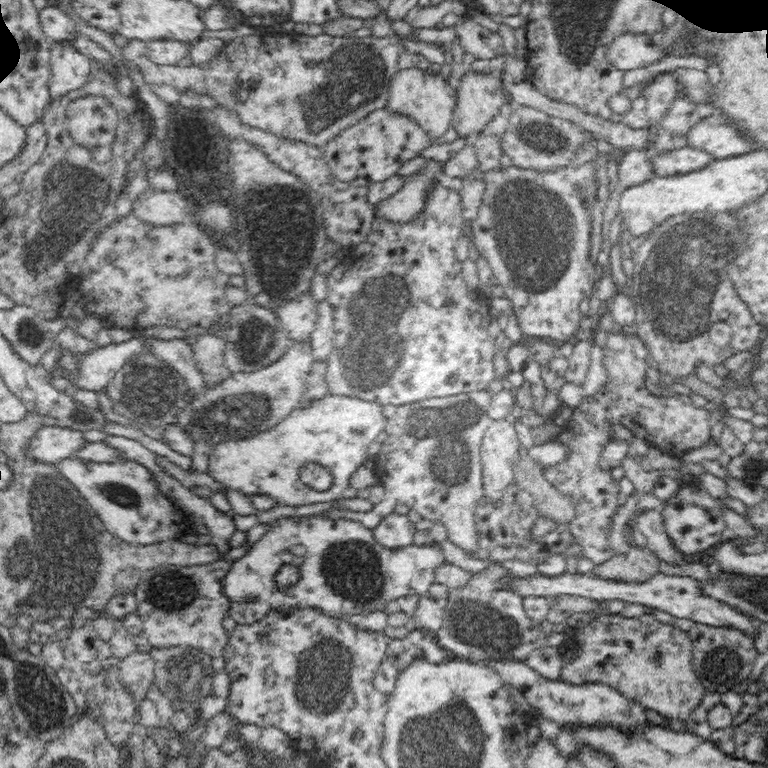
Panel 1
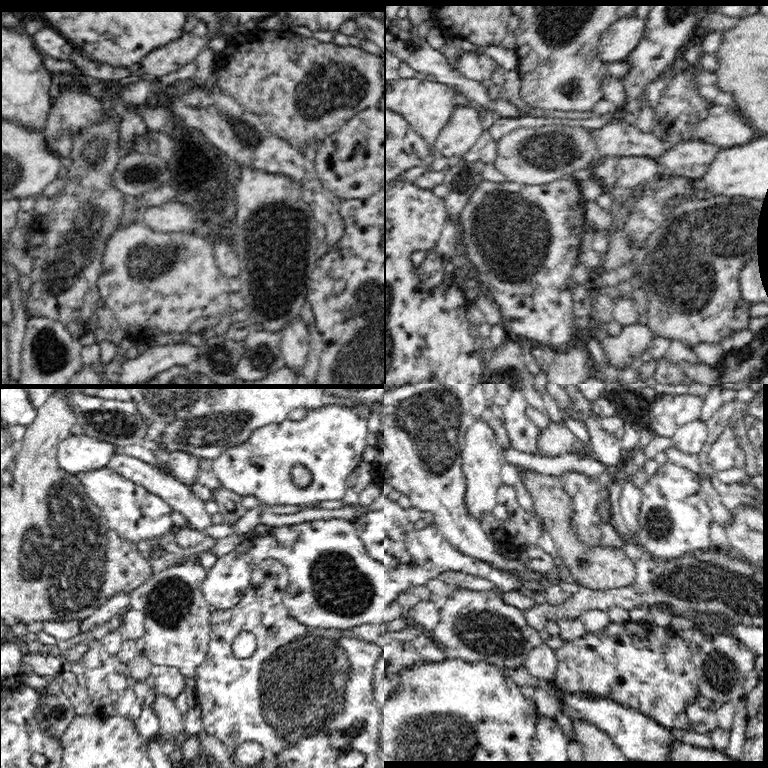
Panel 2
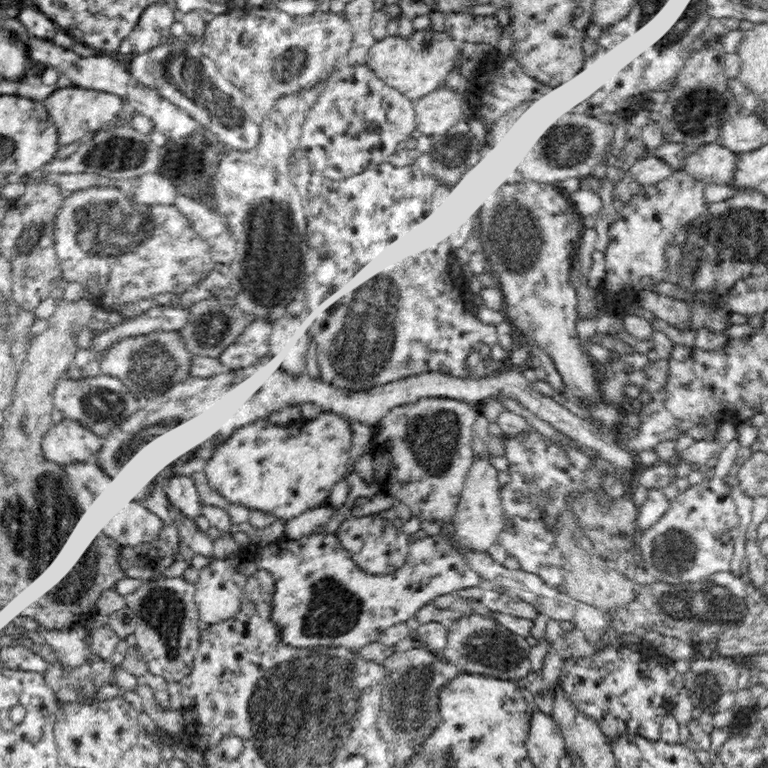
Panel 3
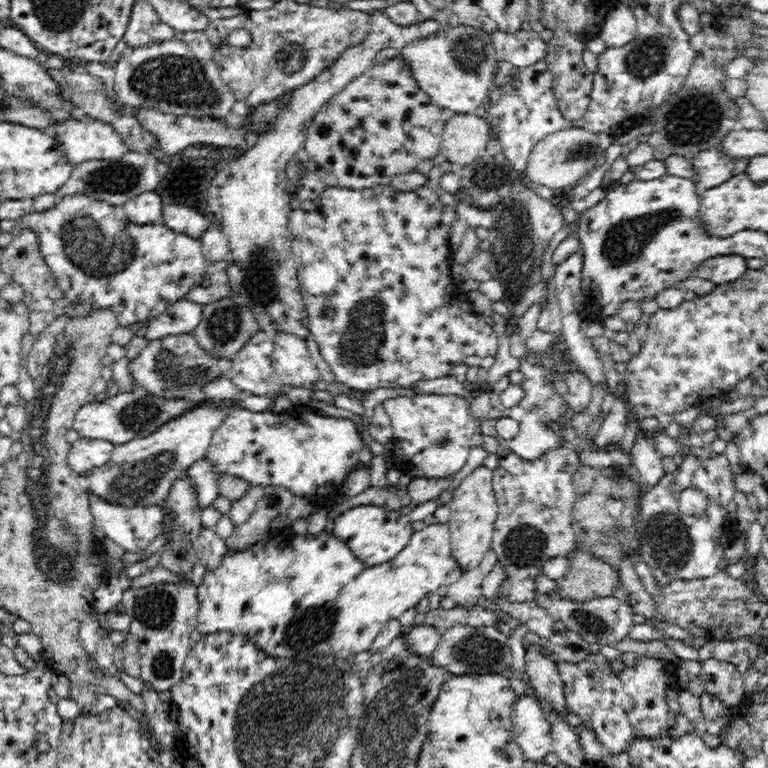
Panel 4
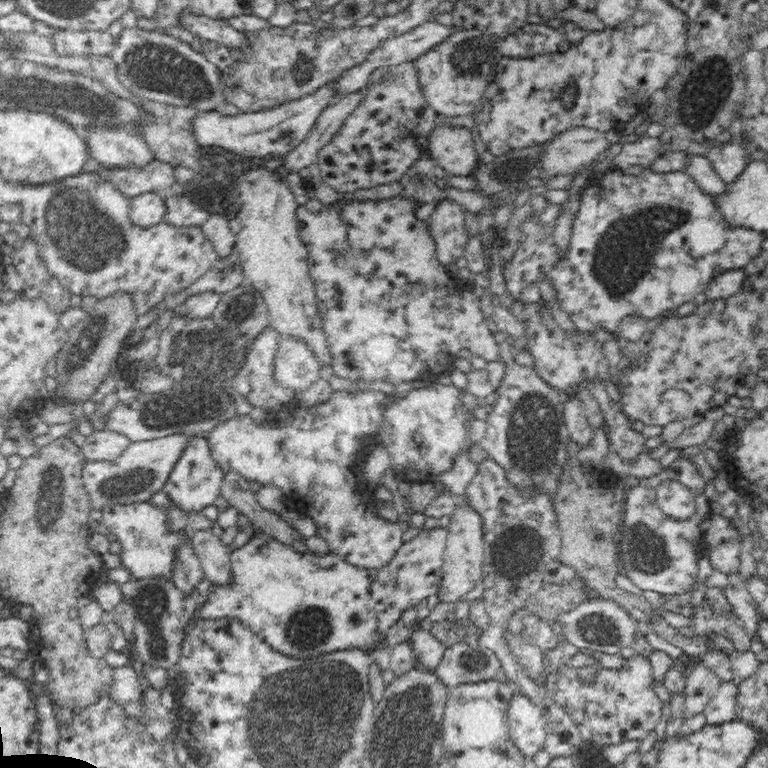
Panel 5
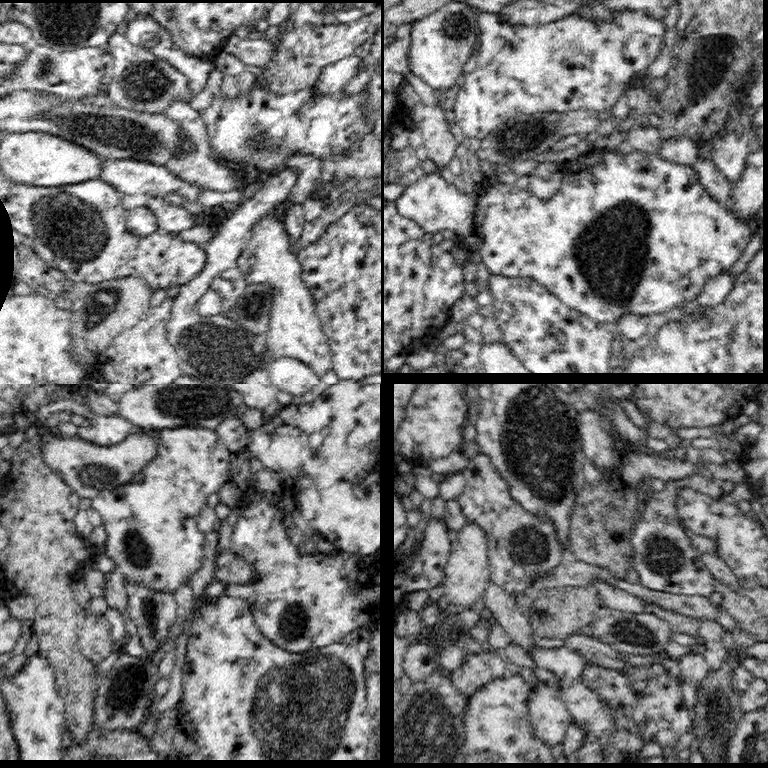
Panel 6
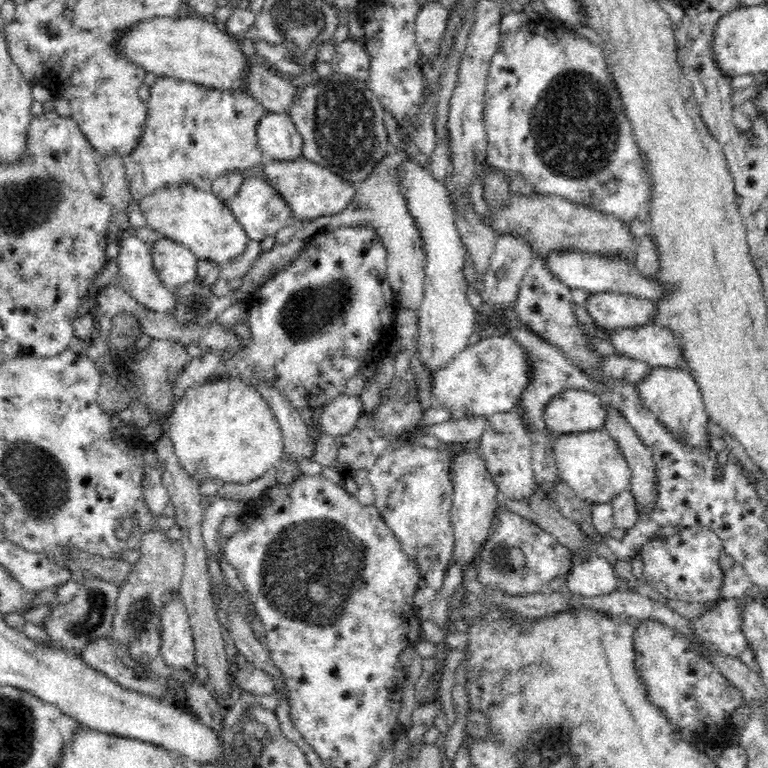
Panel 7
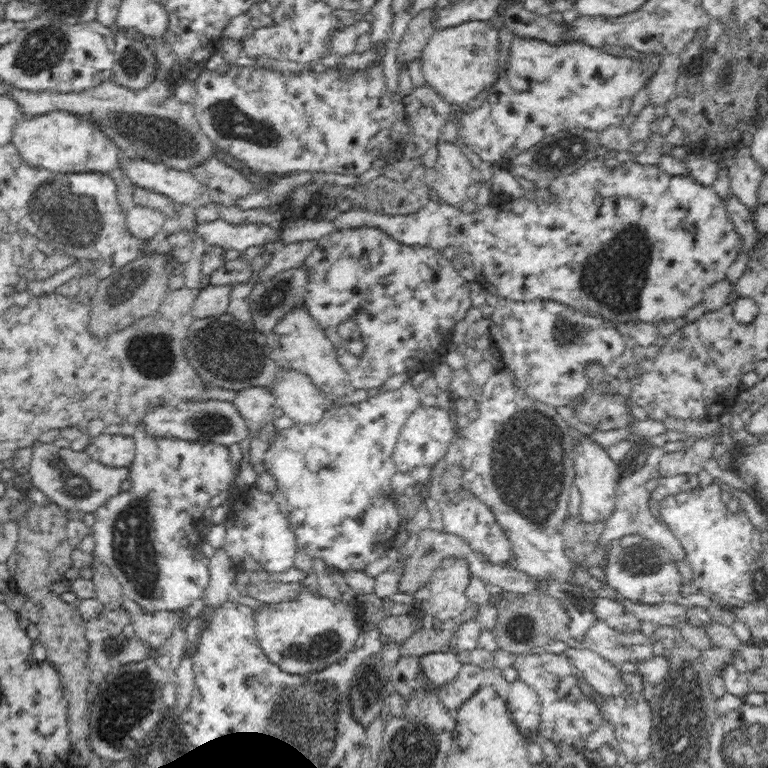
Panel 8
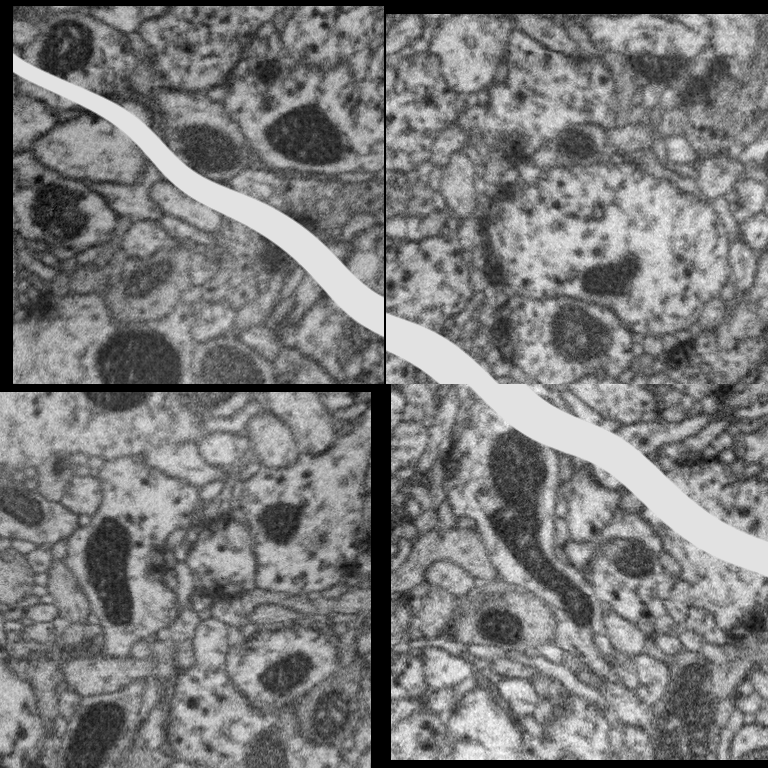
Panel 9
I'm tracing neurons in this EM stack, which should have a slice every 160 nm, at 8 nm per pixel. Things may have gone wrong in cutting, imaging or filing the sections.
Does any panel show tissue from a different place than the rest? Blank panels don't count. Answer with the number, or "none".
7

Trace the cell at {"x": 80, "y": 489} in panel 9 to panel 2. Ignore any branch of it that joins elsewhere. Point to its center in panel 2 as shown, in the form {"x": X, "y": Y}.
{"x": 78, "y": 454}

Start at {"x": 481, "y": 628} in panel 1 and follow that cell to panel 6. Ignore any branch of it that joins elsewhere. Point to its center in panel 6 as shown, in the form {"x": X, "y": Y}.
{"x": 485, "y": 668}

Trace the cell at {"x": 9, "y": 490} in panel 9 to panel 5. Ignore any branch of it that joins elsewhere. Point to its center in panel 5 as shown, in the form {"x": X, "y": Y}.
{"x": 143, "y": 469}

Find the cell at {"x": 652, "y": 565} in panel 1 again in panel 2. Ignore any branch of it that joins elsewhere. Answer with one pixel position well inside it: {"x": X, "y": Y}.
{"x": 600, "y": 568}

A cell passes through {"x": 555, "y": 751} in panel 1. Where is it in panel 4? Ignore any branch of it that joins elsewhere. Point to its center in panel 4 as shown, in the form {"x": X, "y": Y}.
{"x": 532, "y": 729}

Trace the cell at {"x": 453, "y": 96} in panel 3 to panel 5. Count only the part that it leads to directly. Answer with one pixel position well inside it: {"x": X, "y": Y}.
{"x": 452, "y": 147}

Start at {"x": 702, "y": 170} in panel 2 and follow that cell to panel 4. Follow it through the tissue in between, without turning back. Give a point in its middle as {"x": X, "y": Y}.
{"x": 714, "y": 167}

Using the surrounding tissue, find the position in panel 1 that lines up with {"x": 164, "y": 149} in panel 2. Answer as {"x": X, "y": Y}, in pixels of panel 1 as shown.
{"x": 159, "y": 136}

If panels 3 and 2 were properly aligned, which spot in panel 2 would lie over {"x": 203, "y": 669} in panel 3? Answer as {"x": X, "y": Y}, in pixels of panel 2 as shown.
{"x": 206, "y": 655}

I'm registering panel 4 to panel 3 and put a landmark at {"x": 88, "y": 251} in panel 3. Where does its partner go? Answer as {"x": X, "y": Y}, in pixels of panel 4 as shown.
{"x": 96, "y": 274}

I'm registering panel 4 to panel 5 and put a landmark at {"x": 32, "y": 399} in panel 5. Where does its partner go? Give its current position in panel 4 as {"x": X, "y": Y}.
{"x": 20, "y": 400}

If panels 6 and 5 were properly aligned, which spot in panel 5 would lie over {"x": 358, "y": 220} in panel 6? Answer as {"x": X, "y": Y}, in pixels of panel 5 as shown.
{"x": 363, "y": 222}

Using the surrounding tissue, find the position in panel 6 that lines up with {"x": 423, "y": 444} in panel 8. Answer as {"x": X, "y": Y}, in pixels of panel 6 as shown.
{"x": 430, "y": 427}

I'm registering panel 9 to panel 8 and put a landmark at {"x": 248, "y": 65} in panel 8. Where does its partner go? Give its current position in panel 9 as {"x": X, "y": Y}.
{"x": 276, "y": 63}

